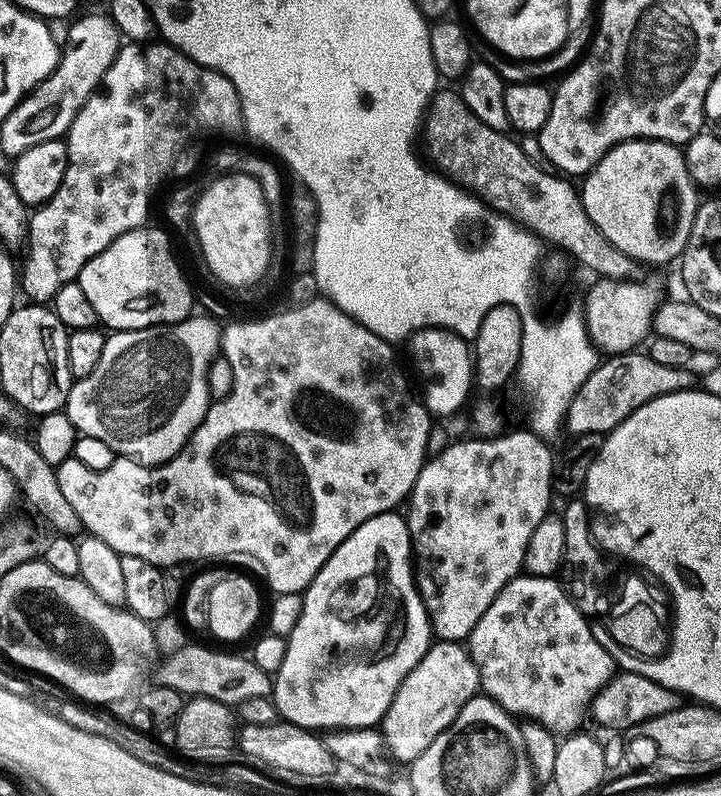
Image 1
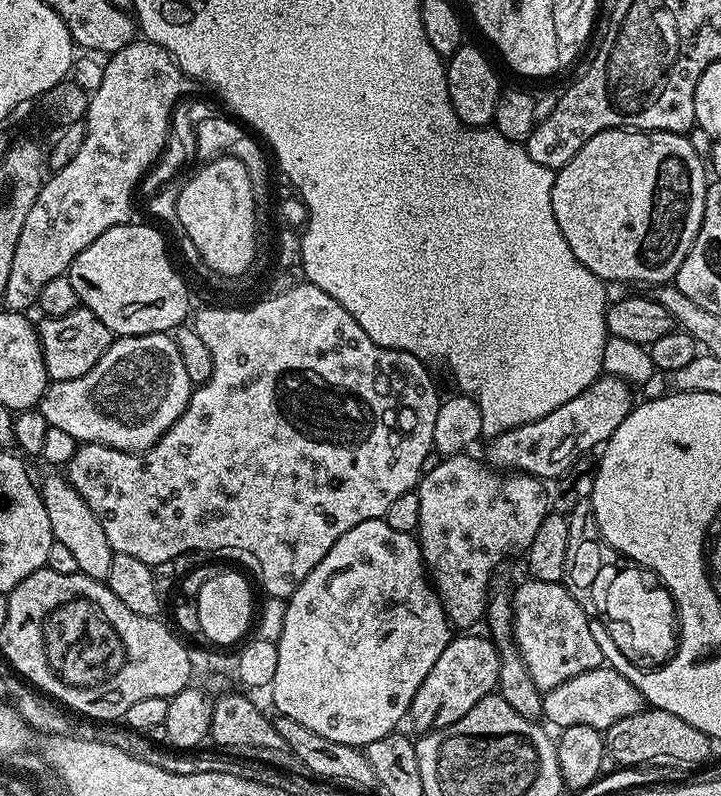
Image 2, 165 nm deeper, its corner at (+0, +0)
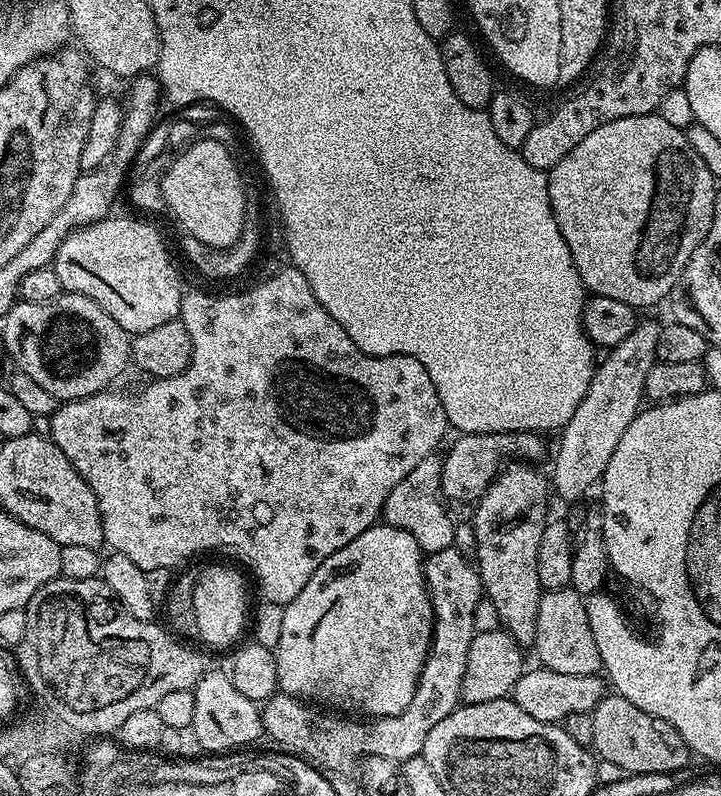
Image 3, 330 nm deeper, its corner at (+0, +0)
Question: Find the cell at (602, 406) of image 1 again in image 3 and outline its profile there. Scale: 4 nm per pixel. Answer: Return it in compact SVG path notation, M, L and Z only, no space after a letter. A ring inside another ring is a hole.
M499 432L498 434L460 434L455 437L457 440L453 442L452 445L449 443L447 445L448 453L443 453L442 456L442 484L441 490L443 492L443 499L445 501L451 502L451 500L457 500L458 503L464 504L467 500L472 500L471 502L479 501L480 496L484 493L487 488L492 484L492 481L496 479L498 473L501 471L502 463L500 464L500 456L512 456L508 458L515 458L520 462L537 462L536 460L540 460L544 456L544 440L545 437L543 435L537 434L535 432Z

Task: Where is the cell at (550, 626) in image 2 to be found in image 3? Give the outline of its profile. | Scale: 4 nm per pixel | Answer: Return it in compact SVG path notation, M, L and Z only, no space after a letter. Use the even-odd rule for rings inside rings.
M572 587L554 588L545 591L538 606L538 634L534 653L543 667L558 670L558 674L597 675L601 671L598 645L590 634L590 622L586 618L585 597Z

